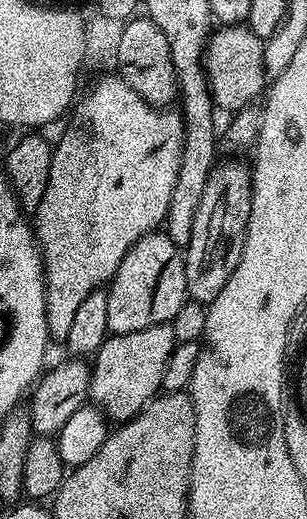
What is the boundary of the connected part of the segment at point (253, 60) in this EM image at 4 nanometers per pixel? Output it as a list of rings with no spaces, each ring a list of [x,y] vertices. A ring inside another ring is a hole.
[[[243,24],[219,26],[212,31],[202,65],[207,69],[211,103],[220,113],[236,114],[250,109],[255,99],[264,95],[269,84],[265,66],[264,41]]]

